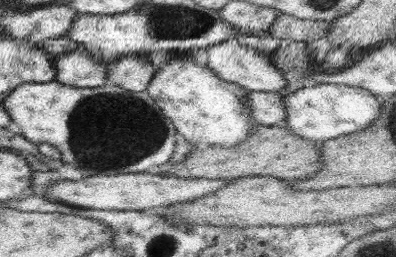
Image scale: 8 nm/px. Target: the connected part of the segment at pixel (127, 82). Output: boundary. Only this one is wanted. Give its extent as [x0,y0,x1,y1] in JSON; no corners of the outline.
[106,55,156,92]

